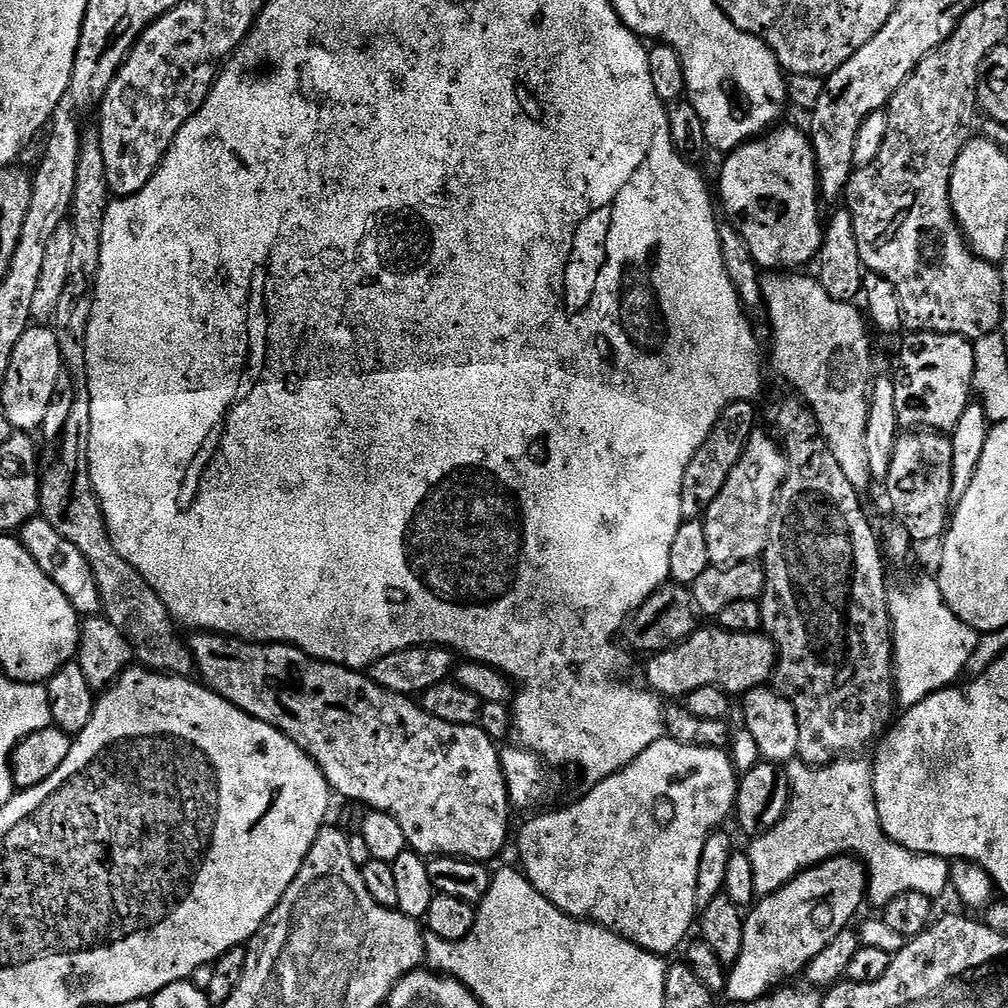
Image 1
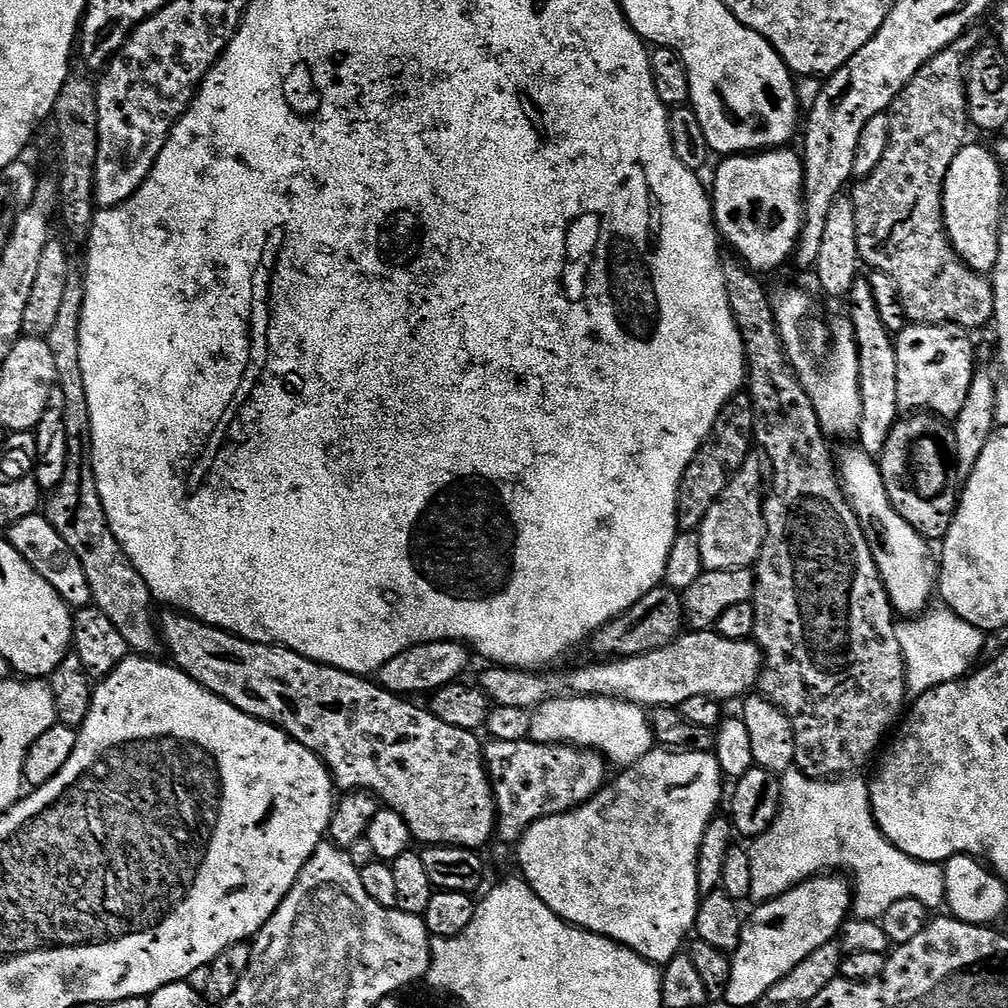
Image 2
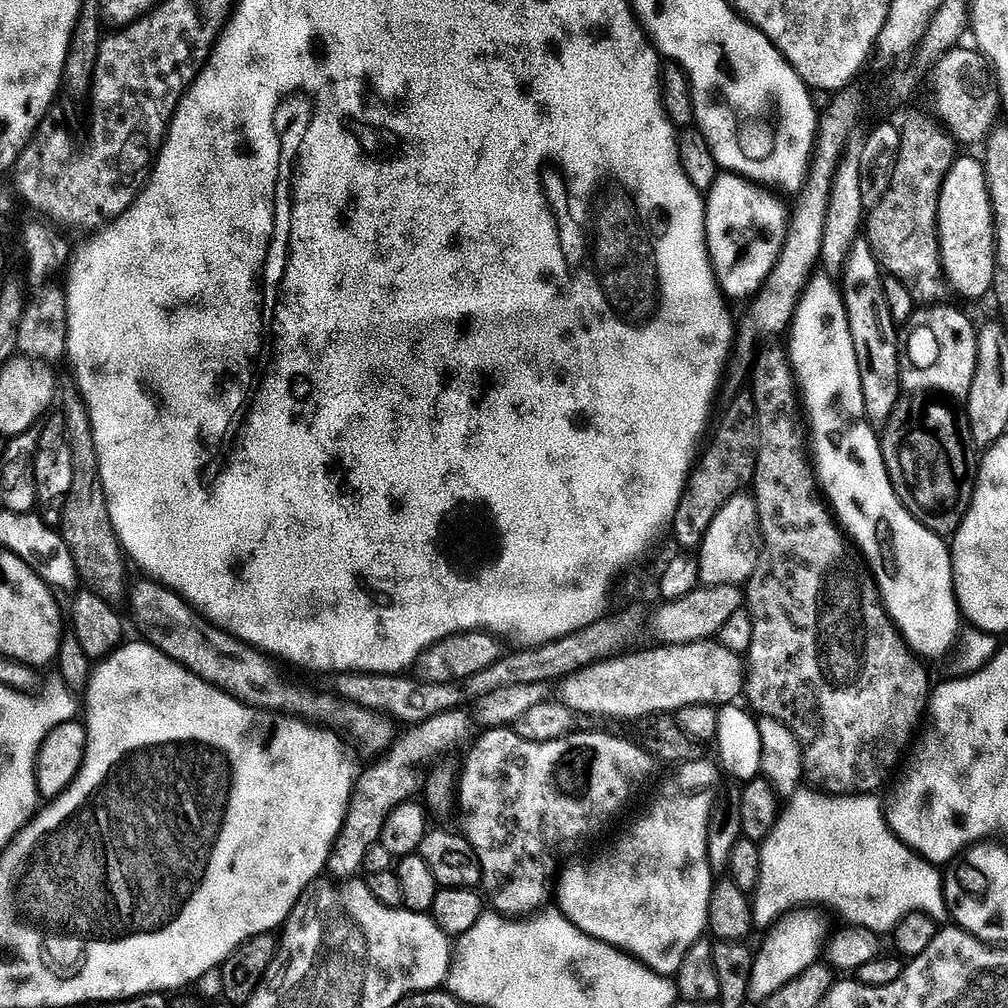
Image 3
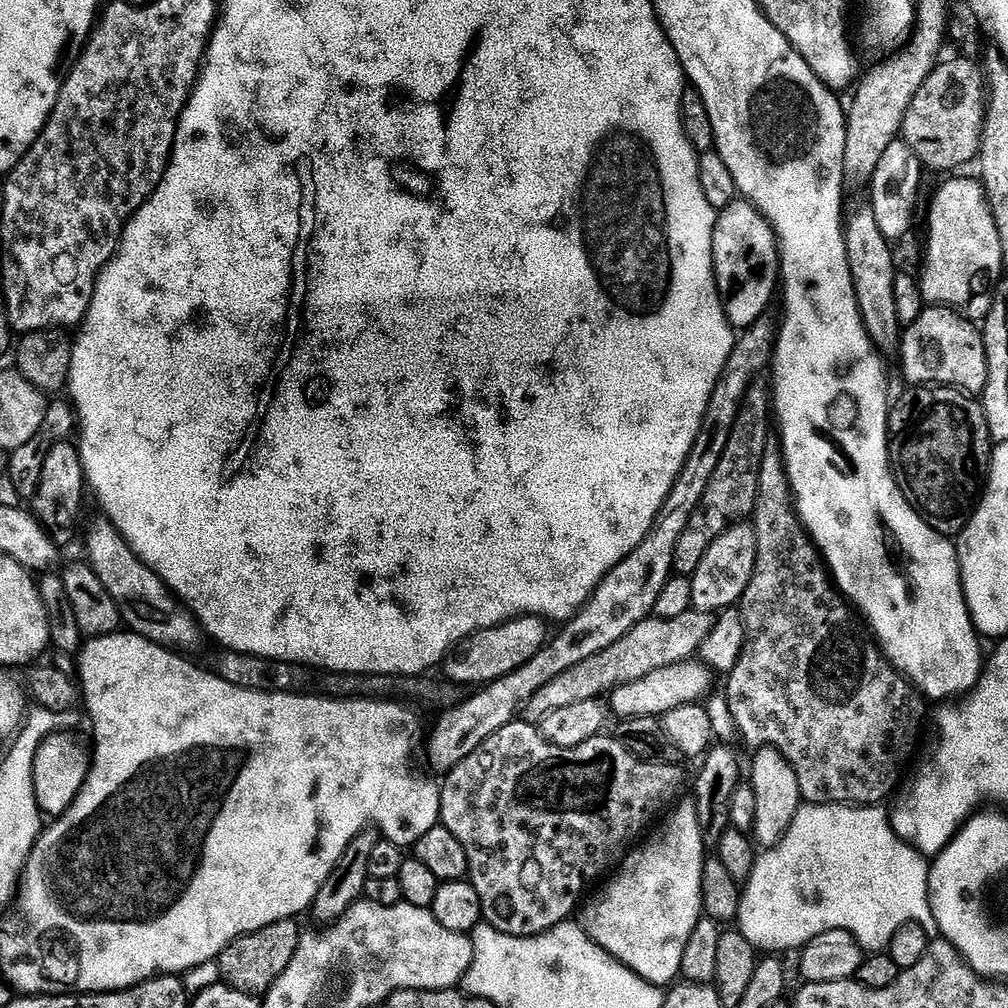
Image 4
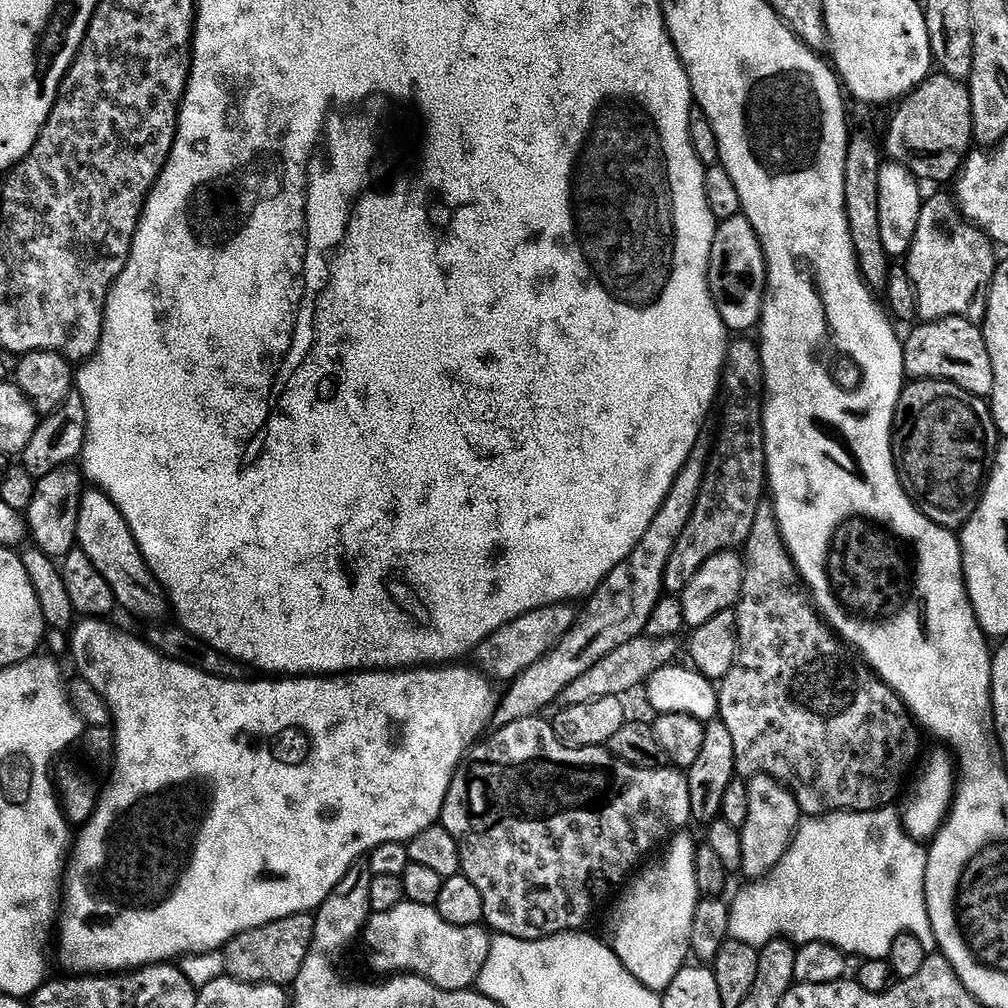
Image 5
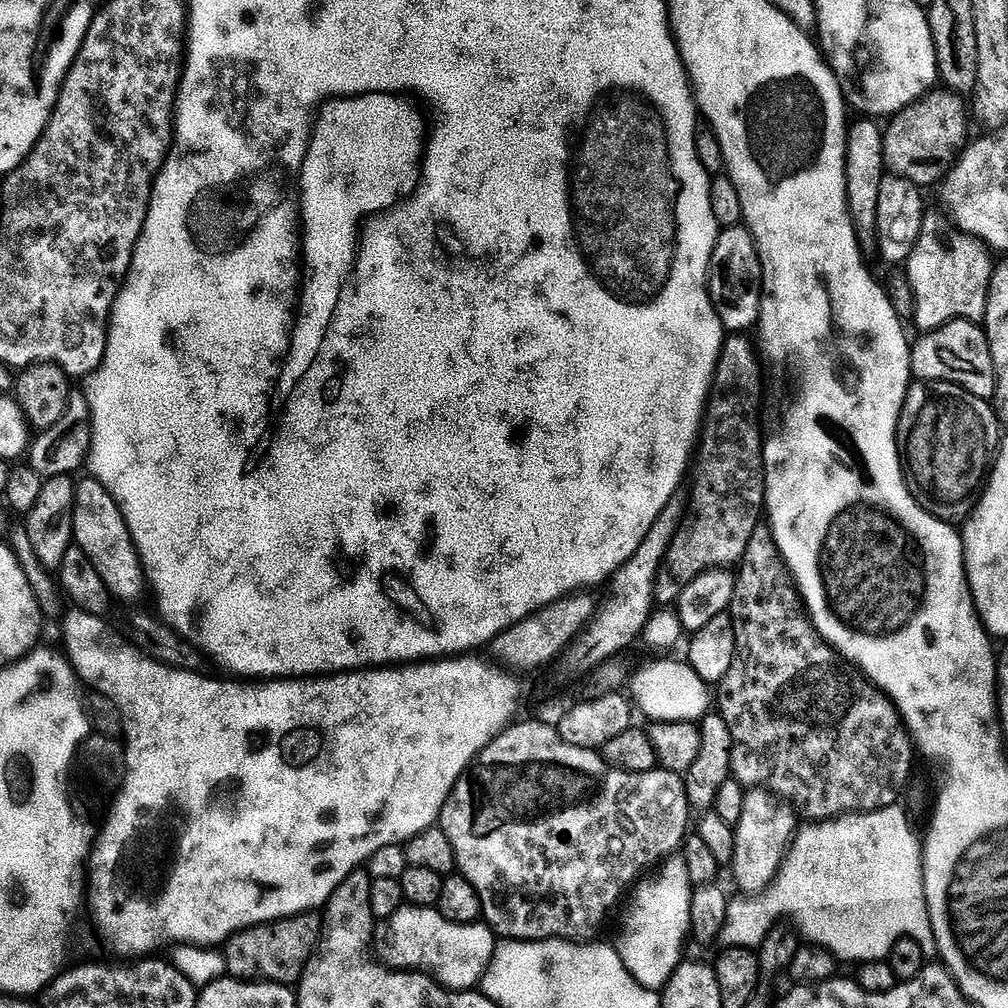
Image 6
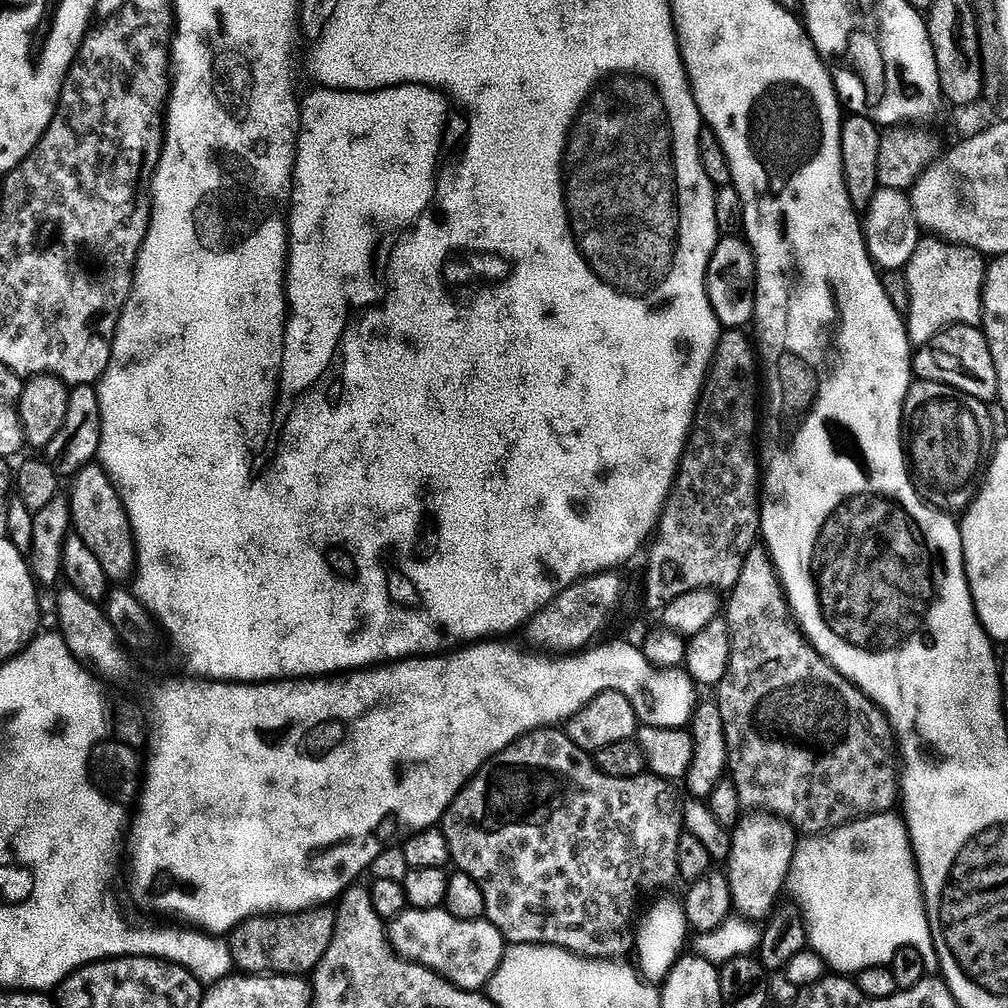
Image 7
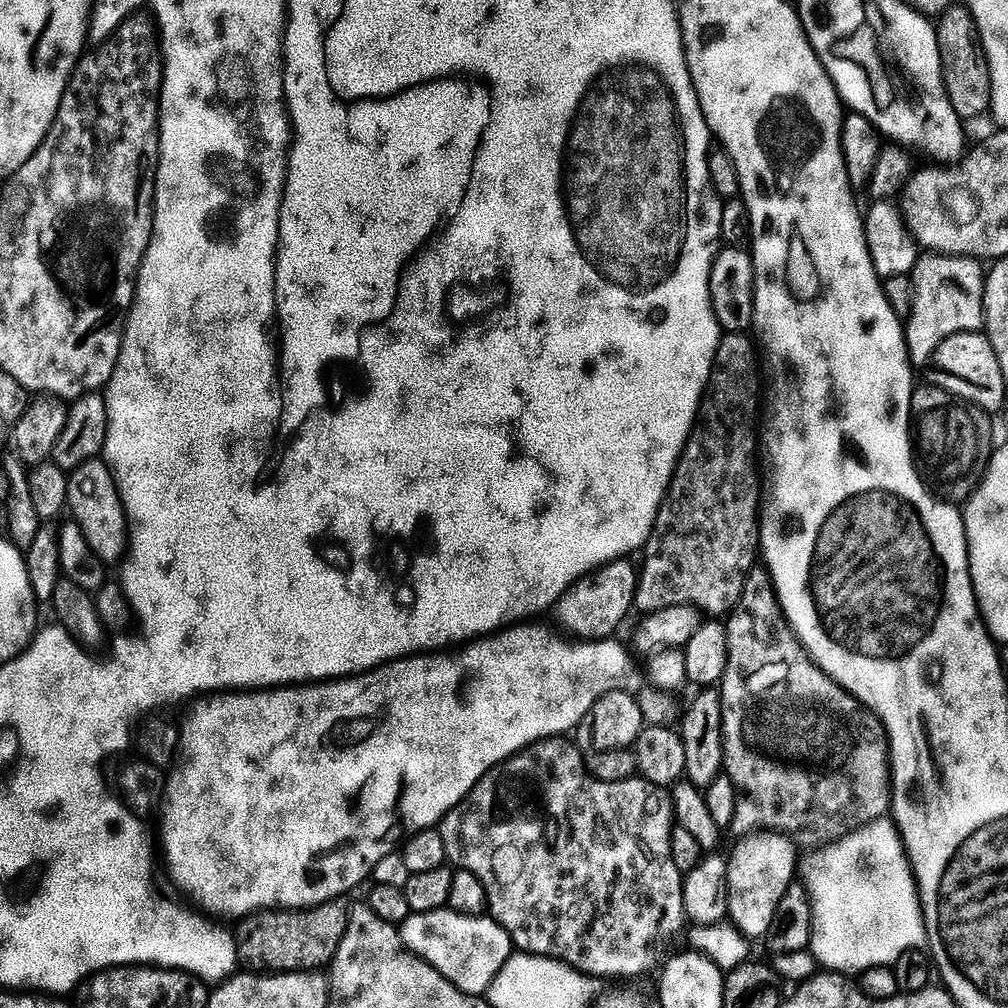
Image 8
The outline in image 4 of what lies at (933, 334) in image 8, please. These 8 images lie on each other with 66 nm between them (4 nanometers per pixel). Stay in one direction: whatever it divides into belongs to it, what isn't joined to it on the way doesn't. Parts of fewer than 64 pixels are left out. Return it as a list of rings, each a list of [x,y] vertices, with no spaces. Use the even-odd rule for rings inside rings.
[[[960,174],[945,180],[948,181],[937,190],[928,208],[928,249],[924,252],[924,273],[918,276],[920,292],[929,305],[964,310],[976,288],[981,288],[984,293],[980,300],[973,302],[972,308],[983,313],[993,307],[988,291],[992,284],[994,288],[1001,283],[1000,271],[1006,264],[996,218],[992,215],[985,185],[979,179],[967,180]]]

